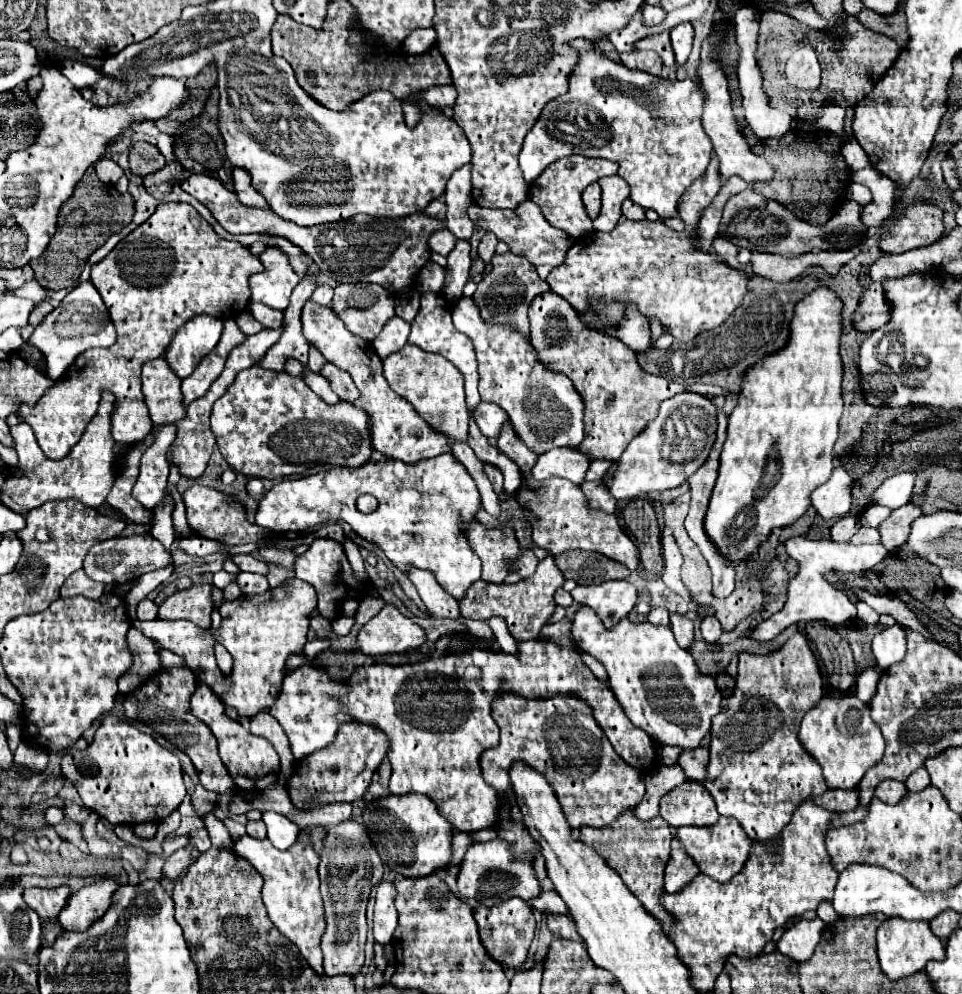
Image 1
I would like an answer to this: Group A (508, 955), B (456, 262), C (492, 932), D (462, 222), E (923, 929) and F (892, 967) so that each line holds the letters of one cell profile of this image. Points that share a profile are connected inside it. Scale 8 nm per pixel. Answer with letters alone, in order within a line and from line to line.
A C
B
D
E F

